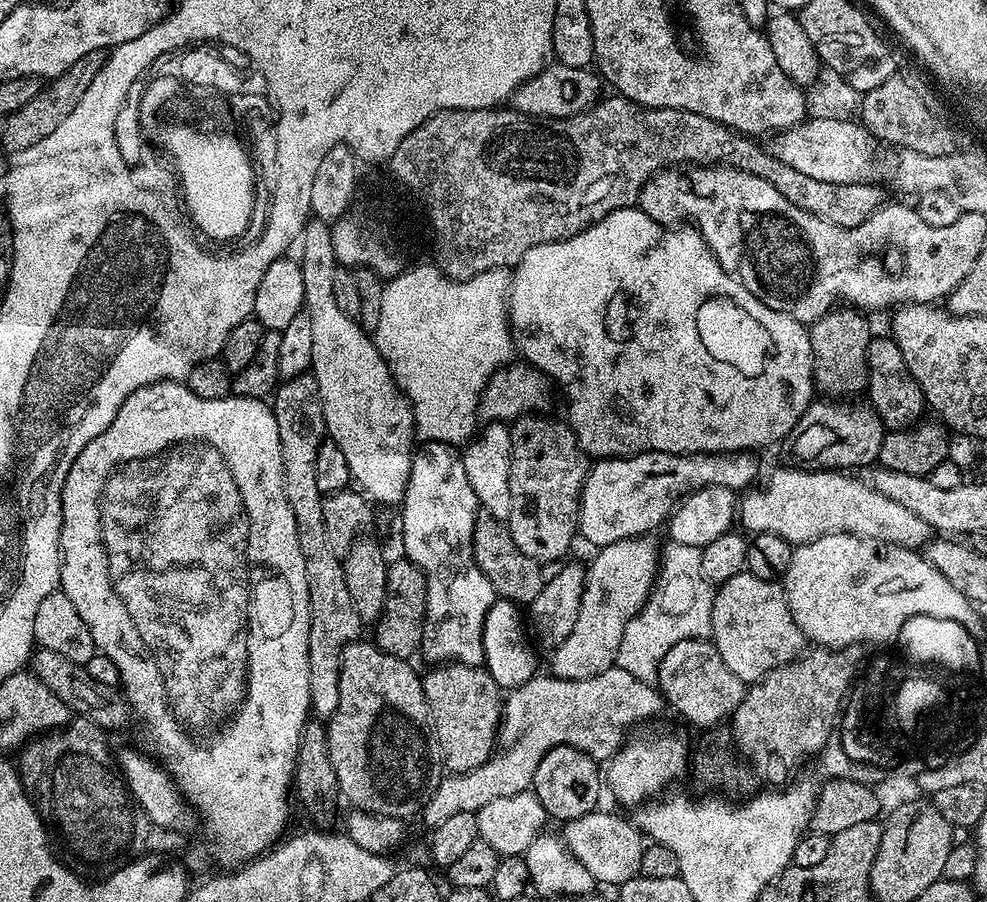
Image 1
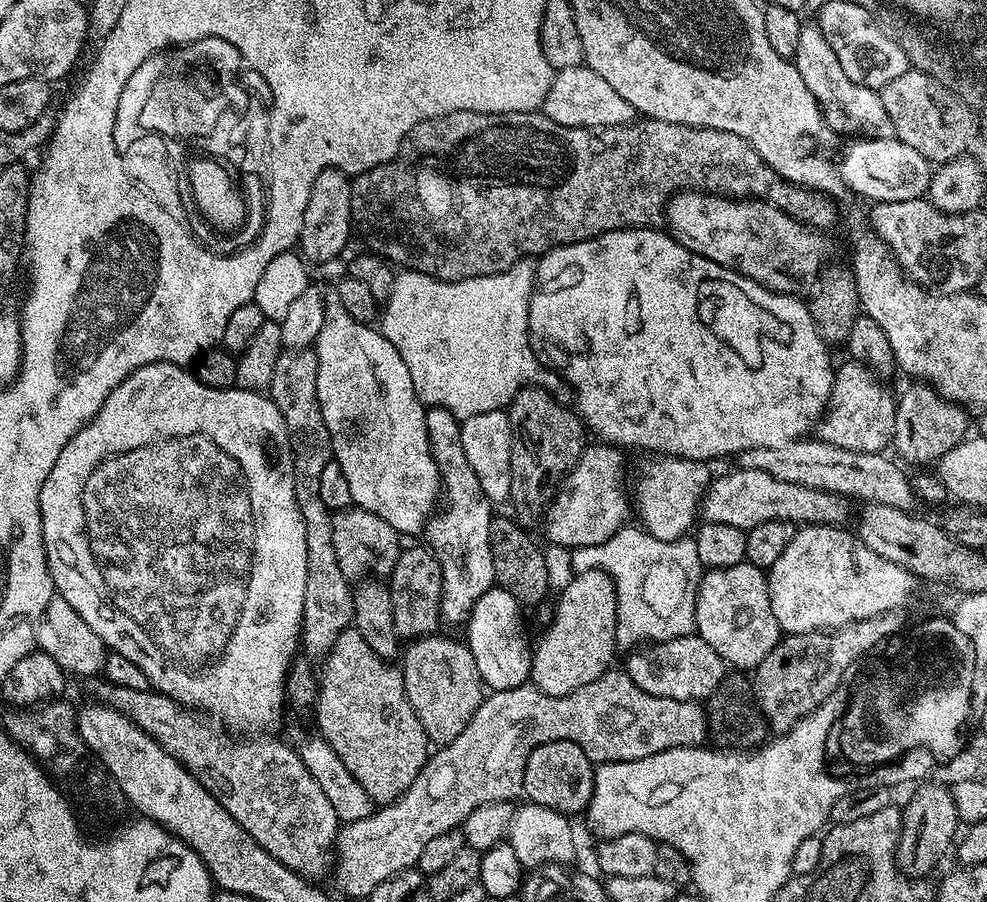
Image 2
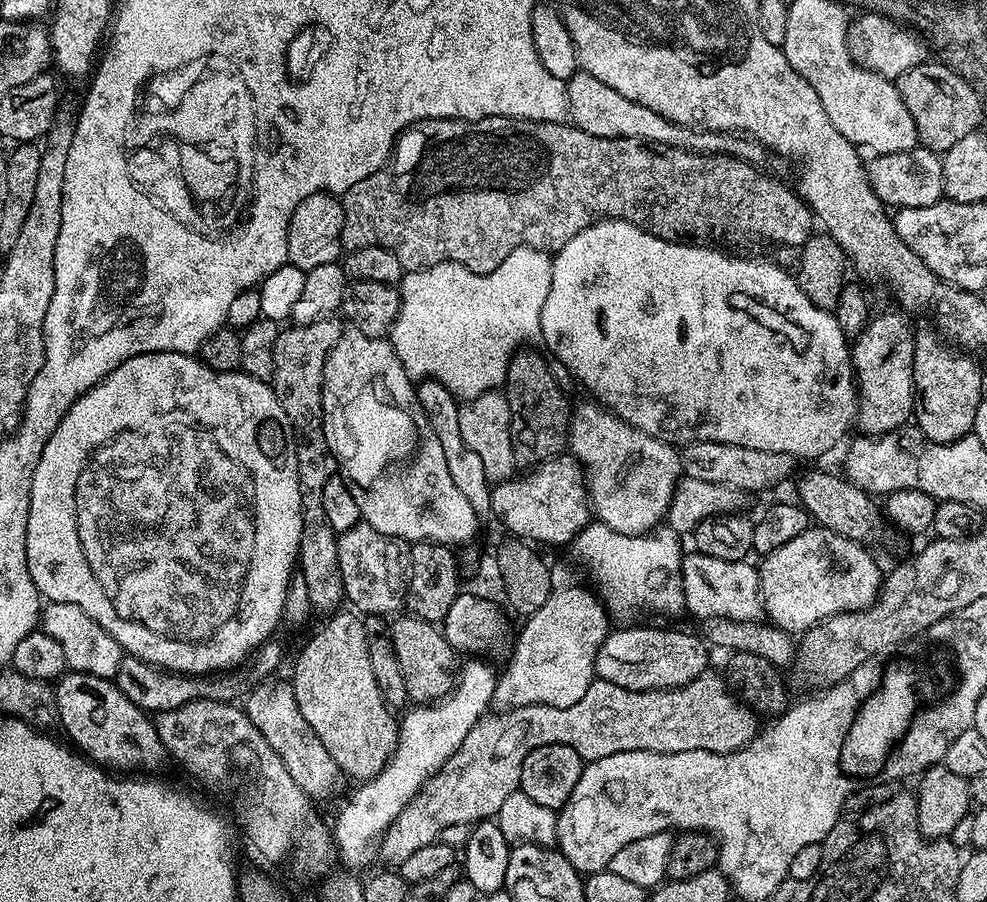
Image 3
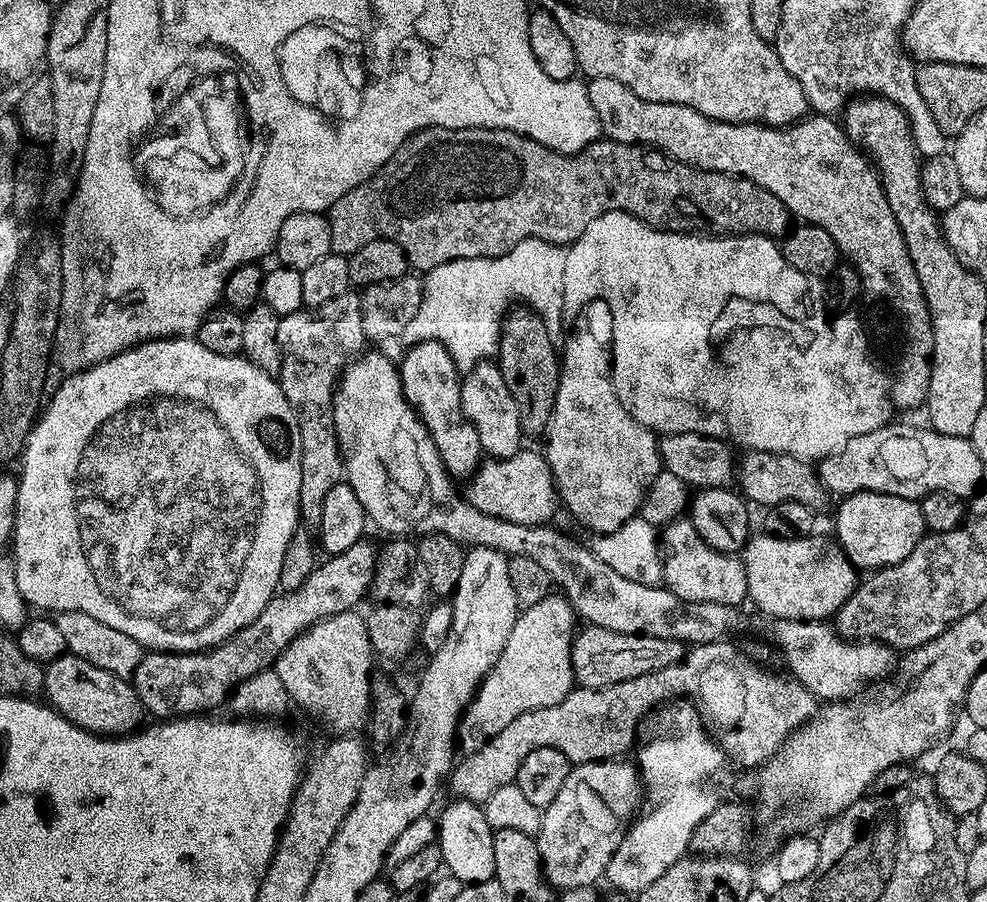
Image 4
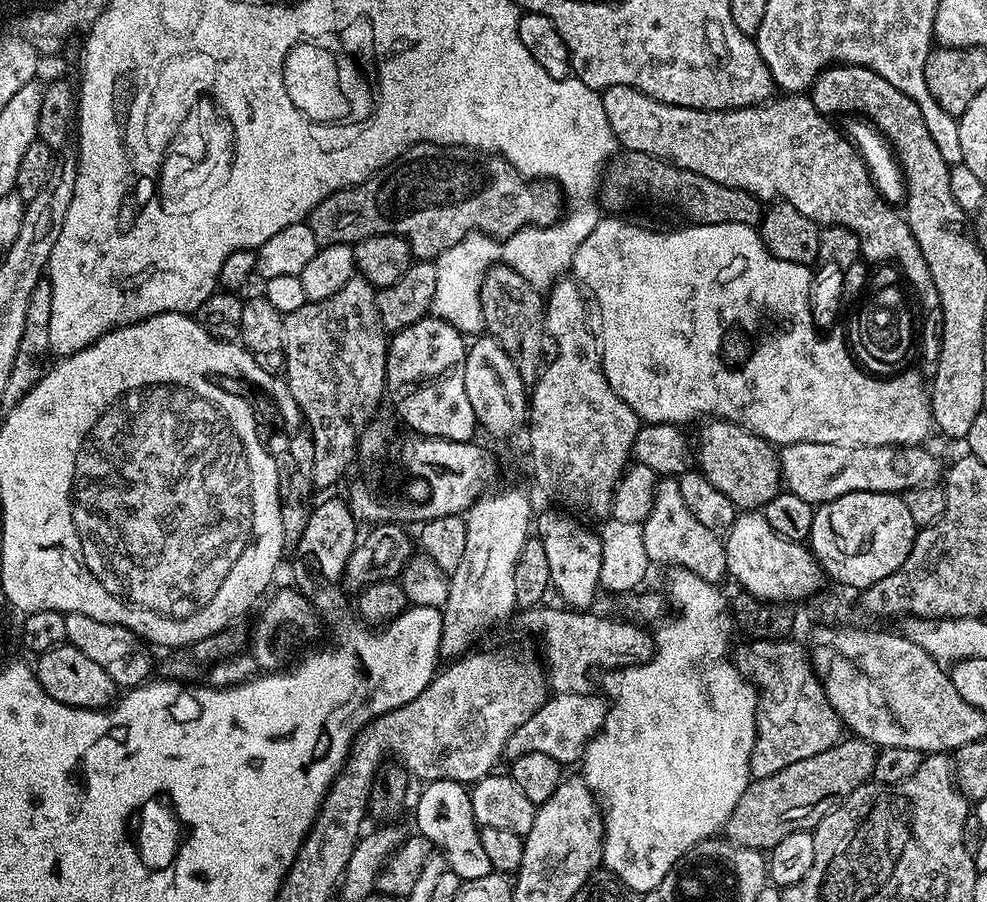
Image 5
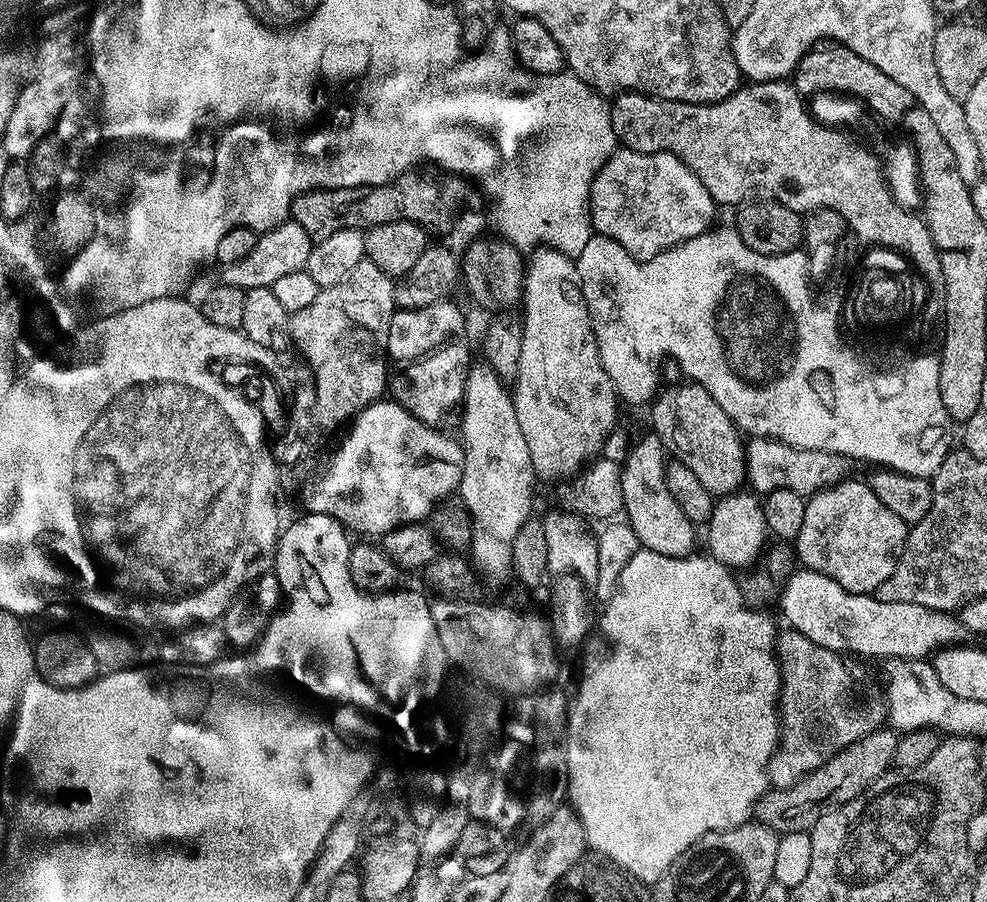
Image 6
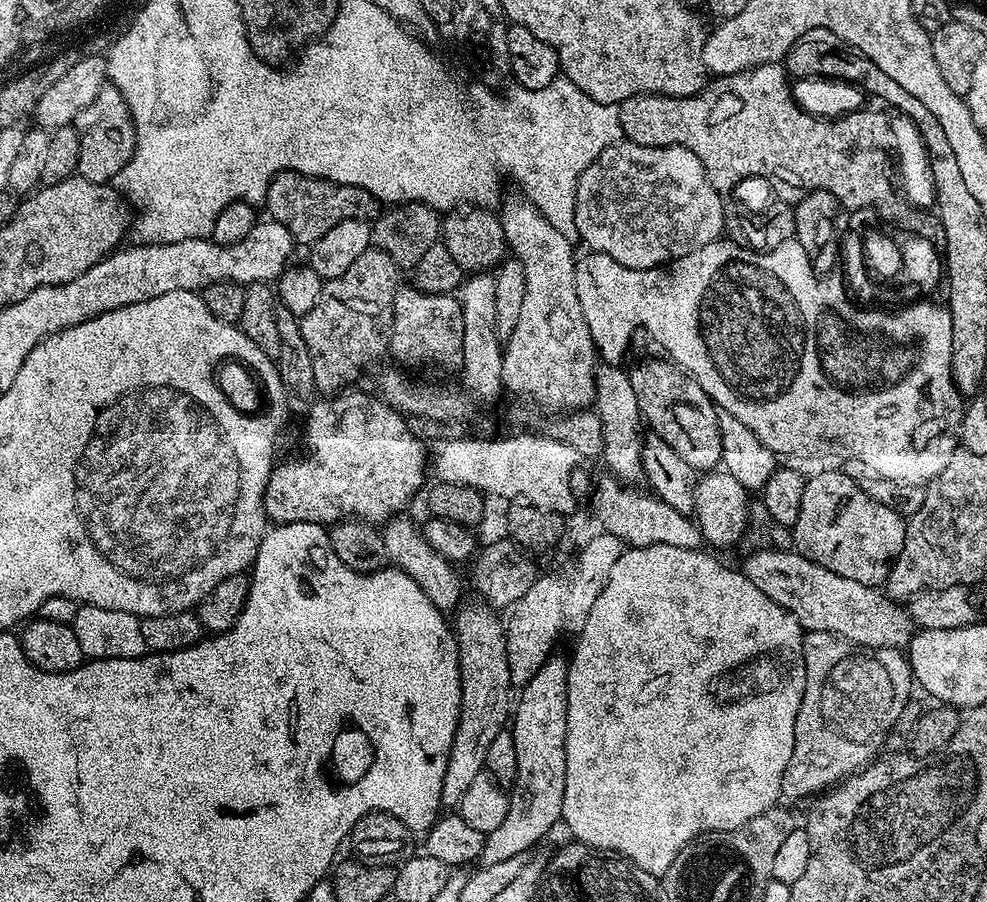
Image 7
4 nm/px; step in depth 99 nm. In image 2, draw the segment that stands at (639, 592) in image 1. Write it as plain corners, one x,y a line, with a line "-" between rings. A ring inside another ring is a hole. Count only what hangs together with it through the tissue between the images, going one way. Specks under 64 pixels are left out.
578,572
560,592
552,625
534,644
531,683
548,696
565,696
609,671
616,646
616,587
604,572

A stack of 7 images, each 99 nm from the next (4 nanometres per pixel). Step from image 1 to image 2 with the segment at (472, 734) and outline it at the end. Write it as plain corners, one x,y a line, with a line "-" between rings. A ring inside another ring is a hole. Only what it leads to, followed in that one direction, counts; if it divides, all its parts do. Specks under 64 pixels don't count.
440,635
413,640
405,647
408,649
404,648
402,652
406,698
410,706
414,706
414,714
418,714
422,730
426,730
429,741
436,746
454,742
454,738
462,734
486,695
486,685
480,679
476,659
467,643
460,641
459,644
448,636

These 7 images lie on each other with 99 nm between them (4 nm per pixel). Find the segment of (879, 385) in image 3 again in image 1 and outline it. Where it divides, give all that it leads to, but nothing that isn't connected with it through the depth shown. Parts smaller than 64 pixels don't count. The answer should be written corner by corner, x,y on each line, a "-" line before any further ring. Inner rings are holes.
832,398
813,399
812,405
805,410
796,424
794,433
795,439
804,440
814,432
822,432
829,436
829,440
824,444
824,452
816,452
806,461
807,467
812,470
856,470
852,468
864,468
875,465
880,459
882,442
886,435
884,423
880,420
880,415
867,403
864,404
844,404
848,402
837,402

